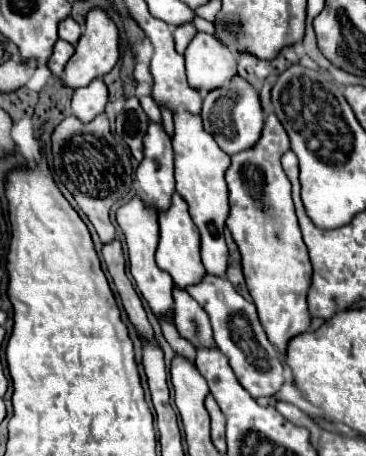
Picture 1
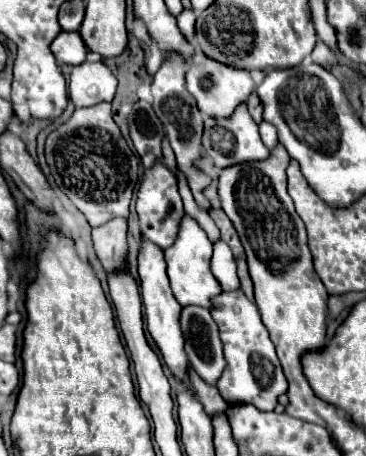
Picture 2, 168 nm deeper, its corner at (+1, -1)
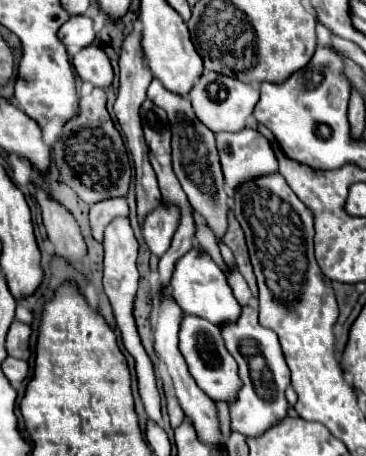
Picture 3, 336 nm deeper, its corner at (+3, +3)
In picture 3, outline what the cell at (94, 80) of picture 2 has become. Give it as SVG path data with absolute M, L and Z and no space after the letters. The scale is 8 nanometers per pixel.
M92 43L74 55L74 69L82 81L90 81L98 87L108 87L114 77L110 59L98 43Z

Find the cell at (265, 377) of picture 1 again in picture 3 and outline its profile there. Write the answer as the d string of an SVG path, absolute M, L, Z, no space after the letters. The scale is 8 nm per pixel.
M244 307L242 319L238 319L234 327L222 327L222 337L226 341L228 353L238 363L244 383L238 395L238 403L230 407L232 431L242 431L248 437L260 437L278 421L288 417L288 409L290 409L284 397L284 389L290 385L290 369L284 361L278 337L274 331L258 323L258 311L254 307Z

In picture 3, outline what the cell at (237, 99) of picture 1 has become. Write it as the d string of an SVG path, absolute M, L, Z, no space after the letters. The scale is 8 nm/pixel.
M250 127L242 133L218 133L216 143L230 189L238 189L246 181L278 171L278 161L268 139Z

